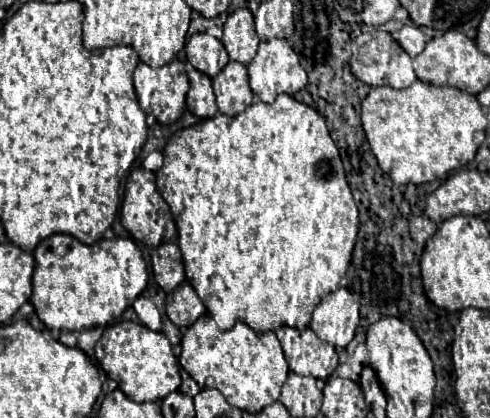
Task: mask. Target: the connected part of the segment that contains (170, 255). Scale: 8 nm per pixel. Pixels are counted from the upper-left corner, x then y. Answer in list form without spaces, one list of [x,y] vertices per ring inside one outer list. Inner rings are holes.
[[[176,242],[160,244],[152,254],[152,270],[156,284],[170,294],[184,280],[182,252]]]

